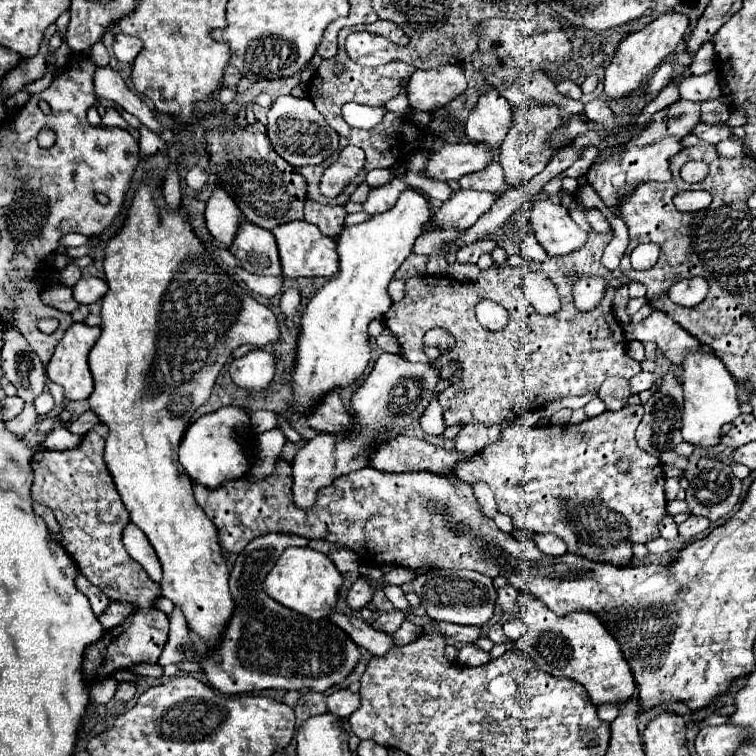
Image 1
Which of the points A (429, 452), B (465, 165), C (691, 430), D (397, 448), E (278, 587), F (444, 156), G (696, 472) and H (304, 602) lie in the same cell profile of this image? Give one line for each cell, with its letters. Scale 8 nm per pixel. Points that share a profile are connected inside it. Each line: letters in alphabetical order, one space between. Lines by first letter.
A D
B F
C
E H
G

